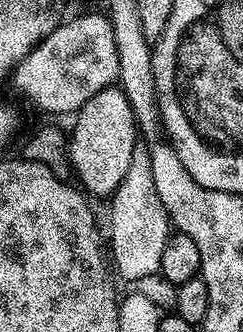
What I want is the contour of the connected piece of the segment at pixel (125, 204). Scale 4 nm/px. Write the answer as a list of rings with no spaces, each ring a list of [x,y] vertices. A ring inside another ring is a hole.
[[[138,137],[130,152],[126,173],[110,200],[110,251],[119,277],[130,283],[142,281],[159,272],[162,248],[170,234],[170,220],[154,189],[153,161],[149,142]]]

